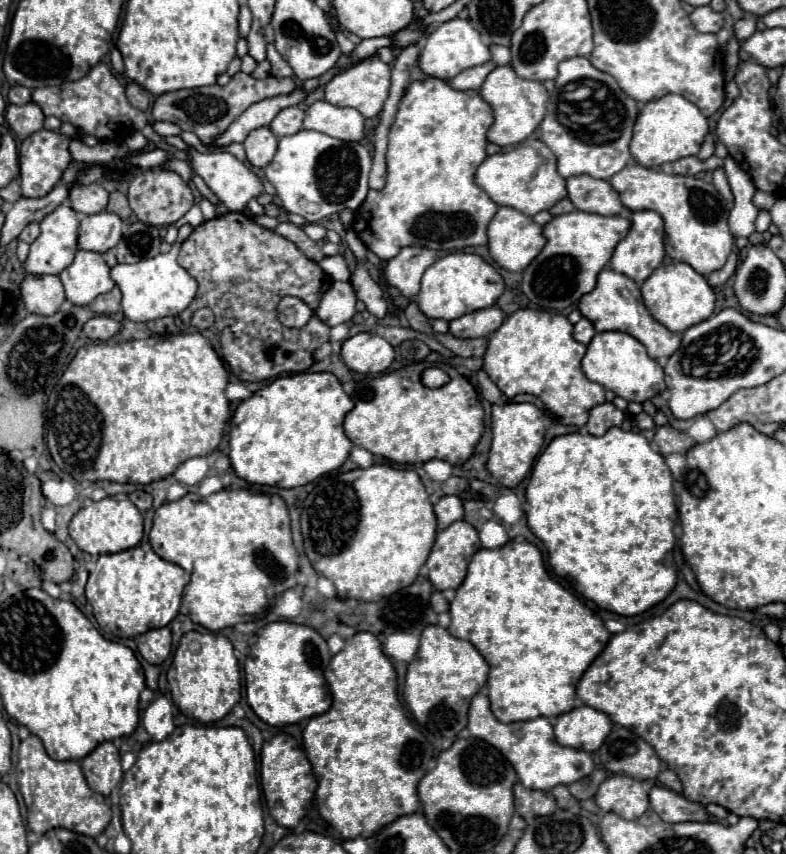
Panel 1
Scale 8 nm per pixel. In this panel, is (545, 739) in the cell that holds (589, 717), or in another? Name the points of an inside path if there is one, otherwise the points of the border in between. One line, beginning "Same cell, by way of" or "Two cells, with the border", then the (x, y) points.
Two cells, with the border (553, 720), (555, 738), (557, 739), (557, 742), (559, 744), (571, 748), (577, 748), (577, 750), (584, 750), (585, 752), (590, 752), (594, 755)

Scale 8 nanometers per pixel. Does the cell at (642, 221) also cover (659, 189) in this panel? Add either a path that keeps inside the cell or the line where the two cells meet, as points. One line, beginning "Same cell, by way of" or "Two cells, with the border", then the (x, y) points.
Two cells, with the border (630, 213), (643, 210), (652, 210), (653, 212), (658, 212), (663, 217), (665, 227), (664, 249), (666, 252), (667, 260)

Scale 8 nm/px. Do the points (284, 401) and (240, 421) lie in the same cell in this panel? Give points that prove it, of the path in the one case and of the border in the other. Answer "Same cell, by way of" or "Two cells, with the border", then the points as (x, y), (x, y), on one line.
Same cell, by way of (263, 418), (242, 412)

